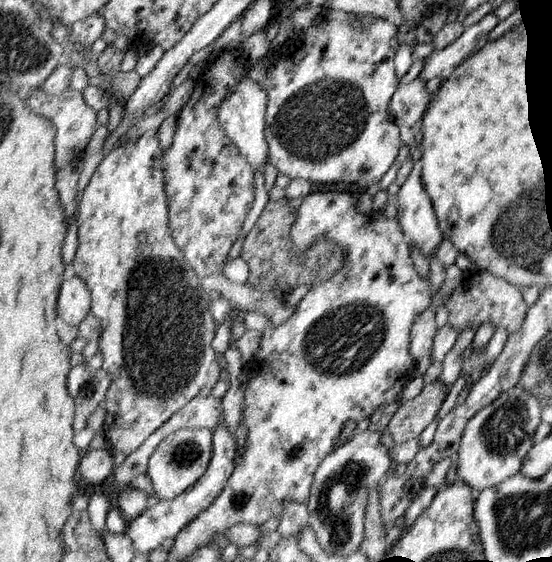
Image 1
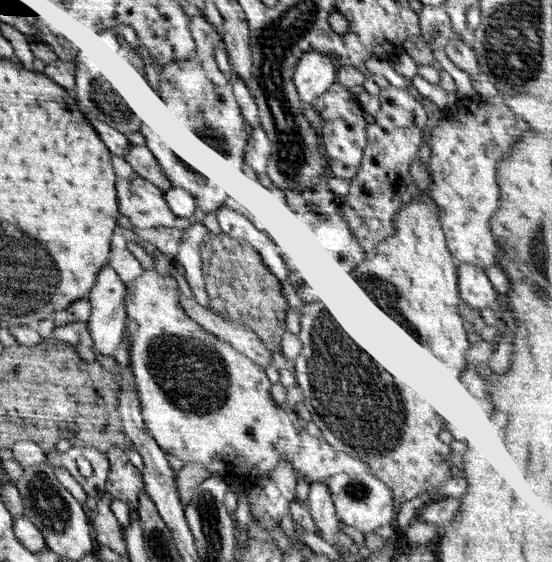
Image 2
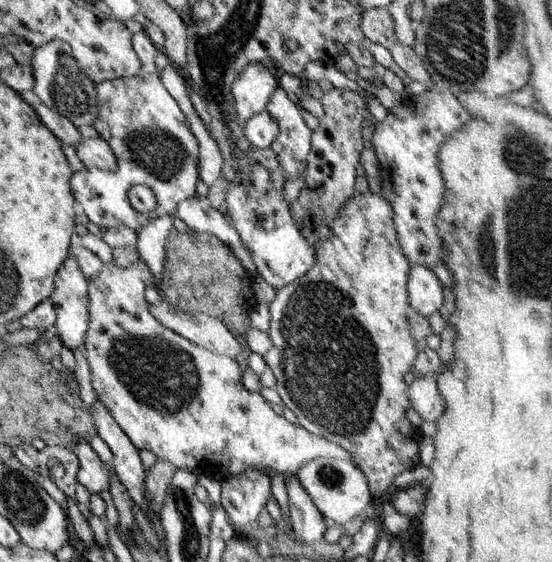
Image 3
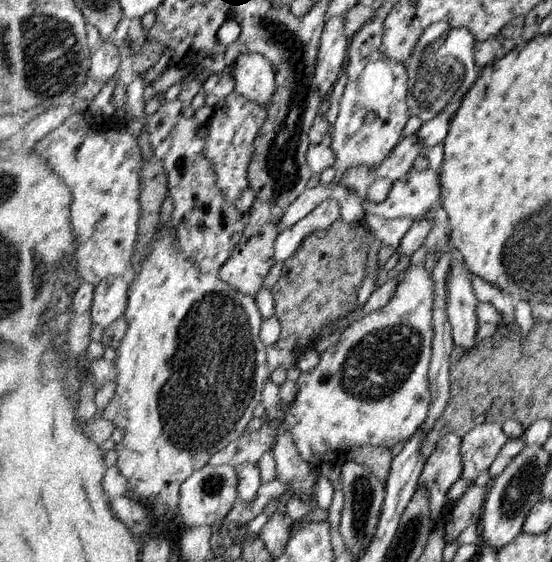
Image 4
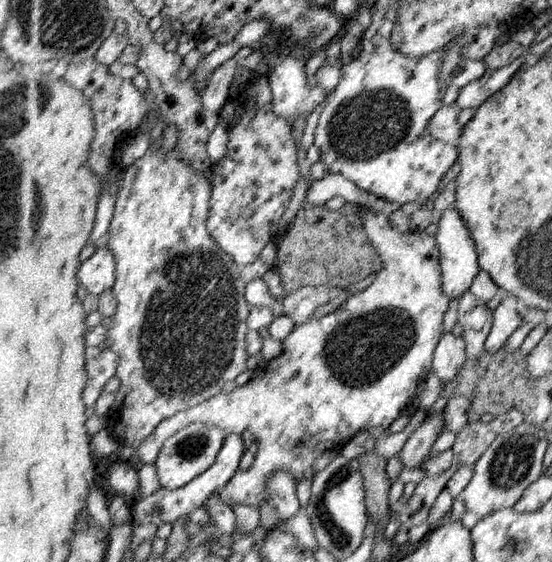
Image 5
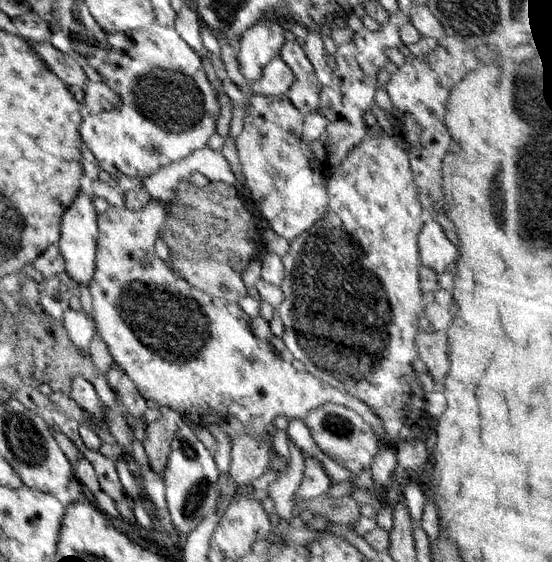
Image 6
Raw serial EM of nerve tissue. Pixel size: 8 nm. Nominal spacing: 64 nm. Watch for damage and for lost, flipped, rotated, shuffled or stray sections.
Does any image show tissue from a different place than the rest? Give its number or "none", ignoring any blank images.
none

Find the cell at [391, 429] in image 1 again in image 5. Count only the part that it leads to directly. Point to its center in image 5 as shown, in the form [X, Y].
[417, 448]

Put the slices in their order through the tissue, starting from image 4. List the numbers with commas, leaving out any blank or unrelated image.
4, 2, 3, 6, 5, 1

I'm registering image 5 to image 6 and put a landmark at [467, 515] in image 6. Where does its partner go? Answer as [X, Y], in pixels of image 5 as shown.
[62, 534]

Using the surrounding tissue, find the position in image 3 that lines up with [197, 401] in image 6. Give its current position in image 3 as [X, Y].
[190, 453]

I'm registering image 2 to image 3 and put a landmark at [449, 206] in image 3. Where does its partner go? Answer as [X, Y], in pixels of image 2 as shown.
[500, 210]

